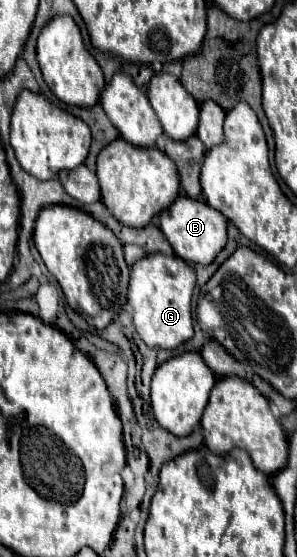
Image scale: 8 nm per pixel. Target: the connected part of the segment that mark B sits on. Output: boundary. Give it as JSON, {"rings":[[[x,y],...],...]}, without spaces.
{"rings":[[[179,195],[169,207],[159,213],[159,227],[175,249],[175,255],[189,263],[209,265],[227,243],[227,219],[223,219],[223,215],[217,209],[209,207],[205,201],[185,195]]]}

